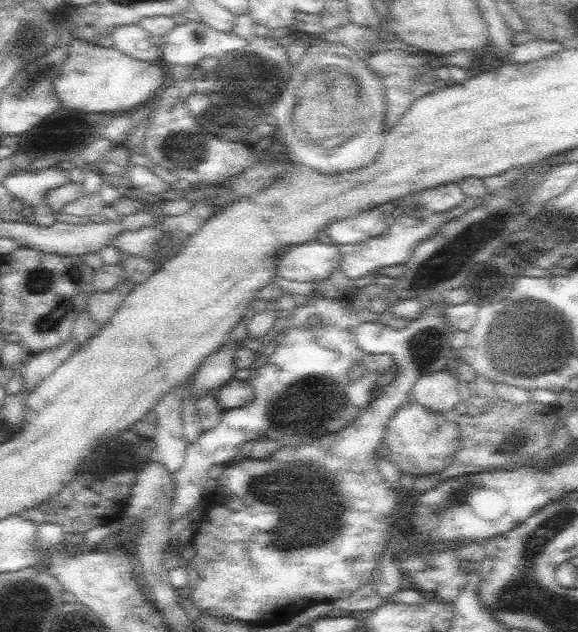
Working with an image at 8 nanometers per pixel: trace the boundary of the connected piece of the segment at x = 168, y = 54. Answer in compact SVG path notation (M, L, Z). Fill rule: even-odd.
M189 20L187 24L175 25L175 28L162 37L161 41L163 47L160 62L165 62L165 66L198 65L209 71L219 67L219 60L226 54L245 48L248 43L248 40L237 36L233 31L219 32L208 24L193 22L193 20Z

